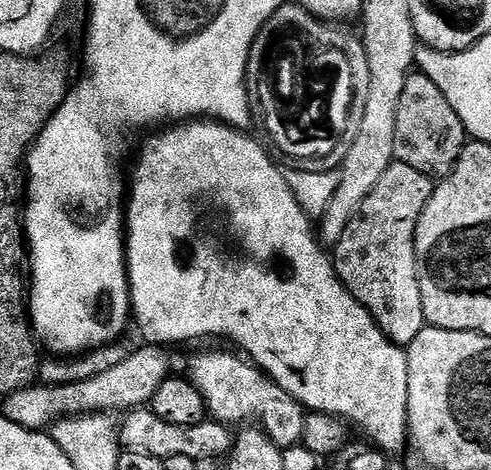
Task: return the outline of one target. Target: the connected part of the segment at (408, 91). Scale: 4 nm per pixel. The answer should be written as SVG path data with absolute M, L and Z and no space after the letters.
M421 74L407 76L404 94L400 94L400 104L396 106L395 161L420 170L425 176L441 178L452 171L467 143L466 128L456 110L452 110L448 98L444 98L440 86Z

